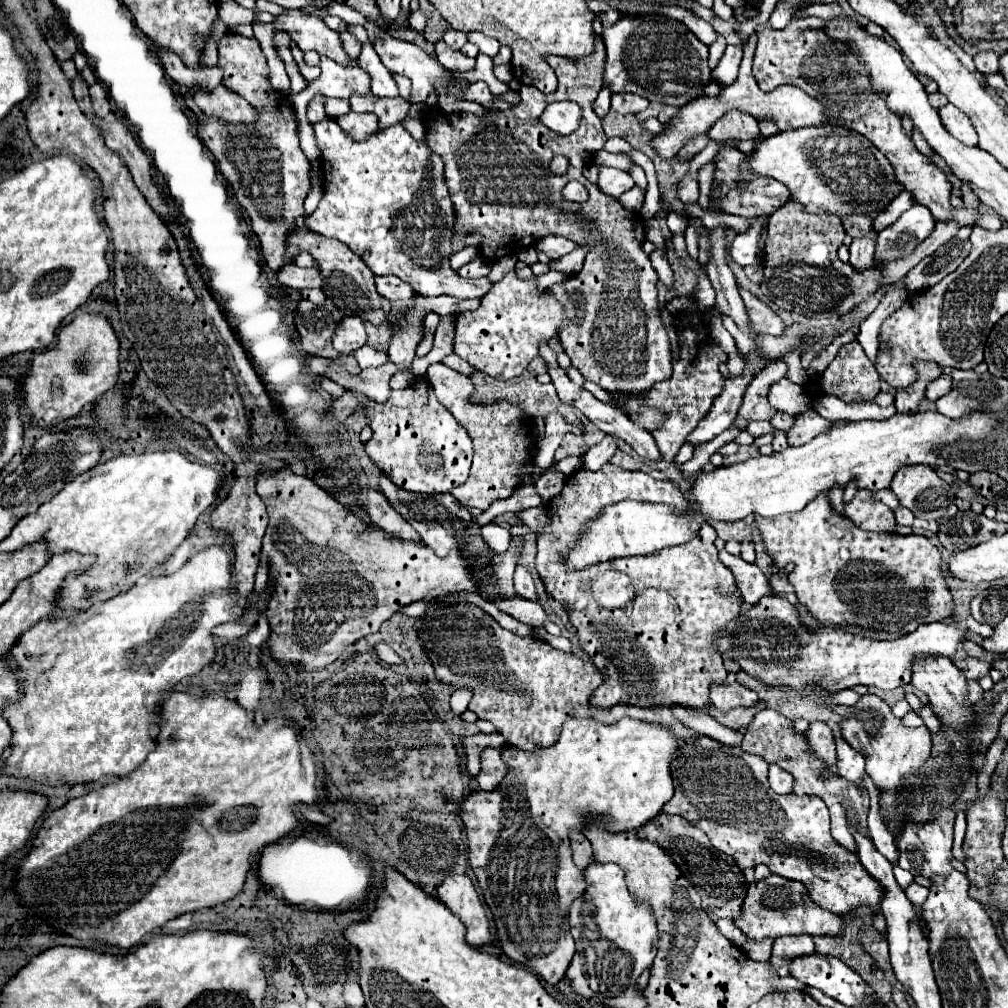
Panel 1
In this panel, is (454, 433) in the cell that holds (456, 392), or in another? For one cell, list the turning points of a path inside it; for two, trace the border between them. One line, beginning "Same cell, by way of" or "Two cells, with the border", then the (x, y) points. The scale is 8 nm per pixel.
Two cells, with the border (427, 383), (432, 387), (439, 403), (446, 410), (450, 411), (450, 414), (466, 429), (468, 436), (472, 439), (473, 460), (471, 469)

